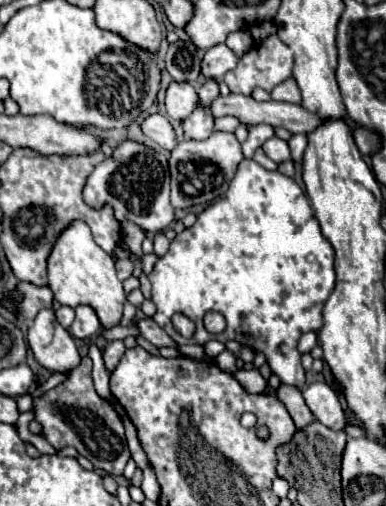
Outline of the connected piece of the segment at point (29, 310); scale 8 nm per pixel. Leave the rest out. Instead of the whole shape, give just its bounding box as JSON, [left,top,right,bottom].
[18,281,54,321]

